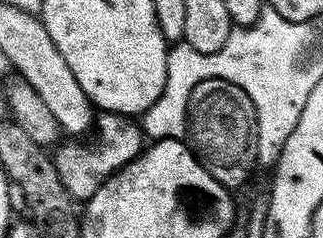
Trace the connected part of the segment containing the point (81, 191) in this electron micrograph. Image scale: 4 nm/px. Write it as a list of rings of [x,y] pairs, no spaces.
[[[103,113],[98,116],[97,131],[98,127],[99,140],[96,141],[95,147],[82,147],[82,145],[79,144],[82,142],[67,141],[67,144],[64,142],[53,155],[55,168],[61,177],[61,185],[65,185],[65,189],[70,193],[71,198],[76,201],[86,201],[91,199],[93,193],[97,193],[97,189],[110,175],[114,175],[116,171],[122,171],[127,164],[132,163],[133,160],[141,154],[145,147],[143,128],[134,118],[114,113]]]

